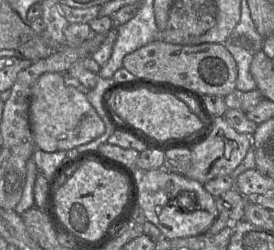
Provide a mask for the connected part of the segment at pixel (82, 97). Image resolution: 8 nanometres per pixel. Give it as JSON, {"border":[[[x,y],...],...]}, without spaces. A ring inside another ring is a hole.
{"border":[[[46,72],[40,75],[31,88],[29,124],[35,149],[45,152],[70,151],[101,136],[105,124],[86,94],[67,85],[62,73]]]}

